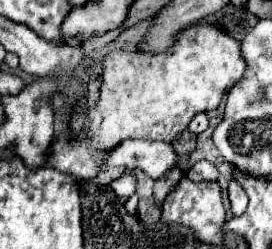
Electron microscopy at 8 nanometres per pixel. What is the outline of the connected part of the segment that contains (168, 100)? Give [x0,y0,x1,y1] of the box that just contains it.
[48,23,246,179]

